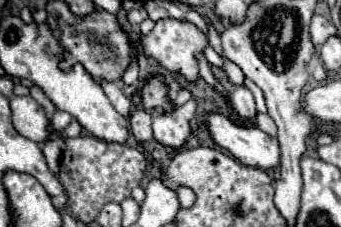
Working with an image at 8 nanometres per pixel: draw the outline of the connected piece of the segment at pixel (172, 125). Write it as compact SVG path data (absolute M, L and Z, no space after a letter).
M191 98L189 102L179 106L173 114L155 114L153 116L153 136L155 136L155 140L163 146L181 148L183 142L191 134L189 122L195 116L195 110L197 110L197 100Z

